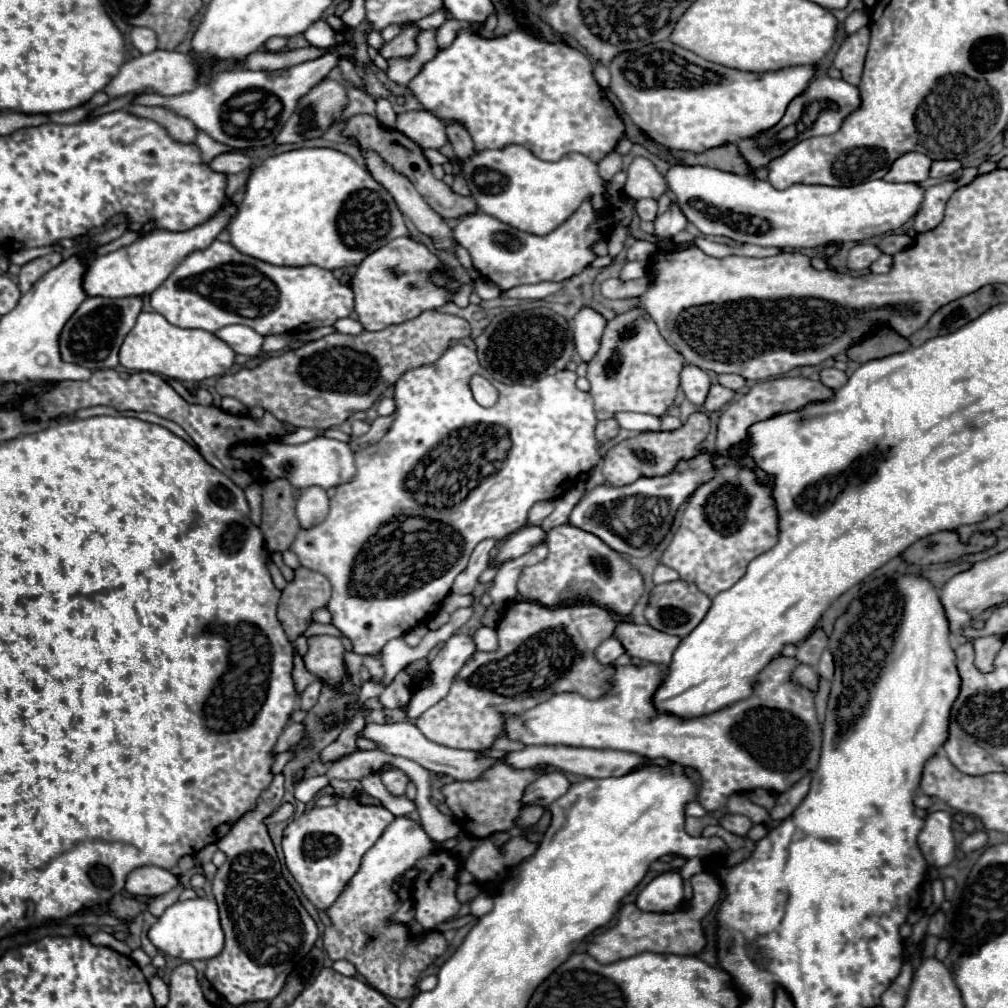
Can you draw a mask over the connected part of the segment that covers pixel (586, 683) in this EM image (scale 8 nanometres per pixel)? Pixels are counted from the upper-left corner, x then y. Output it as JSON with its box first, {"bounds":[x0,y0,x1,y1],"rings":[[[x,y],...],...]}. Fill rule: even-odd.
{"bounds":[415,602,615,750],"rings":[[[535,602],[511,604],[497,624],[499,650],[475,652],[455,676],[449,694],[423,712],[415,726],[441,746],[487,750],[495,738],[503,736],[503,714],[519,716],[557,692],[603,696],[613,668],[599,664],[593,652],[611,636],[615,624],[611,612],[597,604],[561,608],[545,608]]]}

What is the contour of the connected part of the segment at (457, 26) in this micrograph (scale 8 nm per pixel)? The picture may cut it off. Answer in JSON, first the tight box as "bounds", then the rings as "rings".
{"bounds":[437,18,472,48],"rings":[[[449,18],[437,30],[437,32],[439,32],[439,40],[437,40],[437,44],[439,44],[439,48],[449,47],[453,43],[455,36],[457,36],[457,32],[461,29],[472,31],[472,26],[467,22],[458,21],[453,18]]]}

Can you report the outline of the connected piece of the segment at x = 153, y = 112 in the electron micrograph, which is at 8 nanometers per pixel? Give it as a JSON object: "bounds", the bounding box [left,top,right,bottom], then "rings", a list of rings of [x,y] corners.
{"bounds":[129,102,199,142],"rings":[[[133,102],[129,104],[129,112],[135,116],[143,116],[143,118],[159,122],[179,142],[195,142],[195,136],[199,132],[191,120],[177,116],[175,112],[169,112],[167,108],[149,108],[149,106]]]}

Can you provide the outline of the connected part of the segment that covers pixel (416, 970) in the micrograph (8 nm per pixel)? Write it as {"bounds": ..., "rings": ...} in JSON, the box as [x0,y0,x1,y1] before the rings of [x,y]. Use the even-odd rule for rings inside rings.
{"bounds":[323,818,447,998],"rings":[[[395,818],[381,834],[377,844],[361,858],[361,868],[353,880],[345,884],[345,892],[325,910],[331,926],[323,932],[323,946],[331,960],[349,960],[357,972],[381,994],[389,998],[411,998],[417,988],[419,974],[447,950],[447,940],[441,932],[429,930],[423,936],[413,936],[407,924],[395,922],[391,914],[401,906],[393,888],[395,878],[405,874],[419,858],[429,856],[435,844],[425,830],[409,820]]]}

